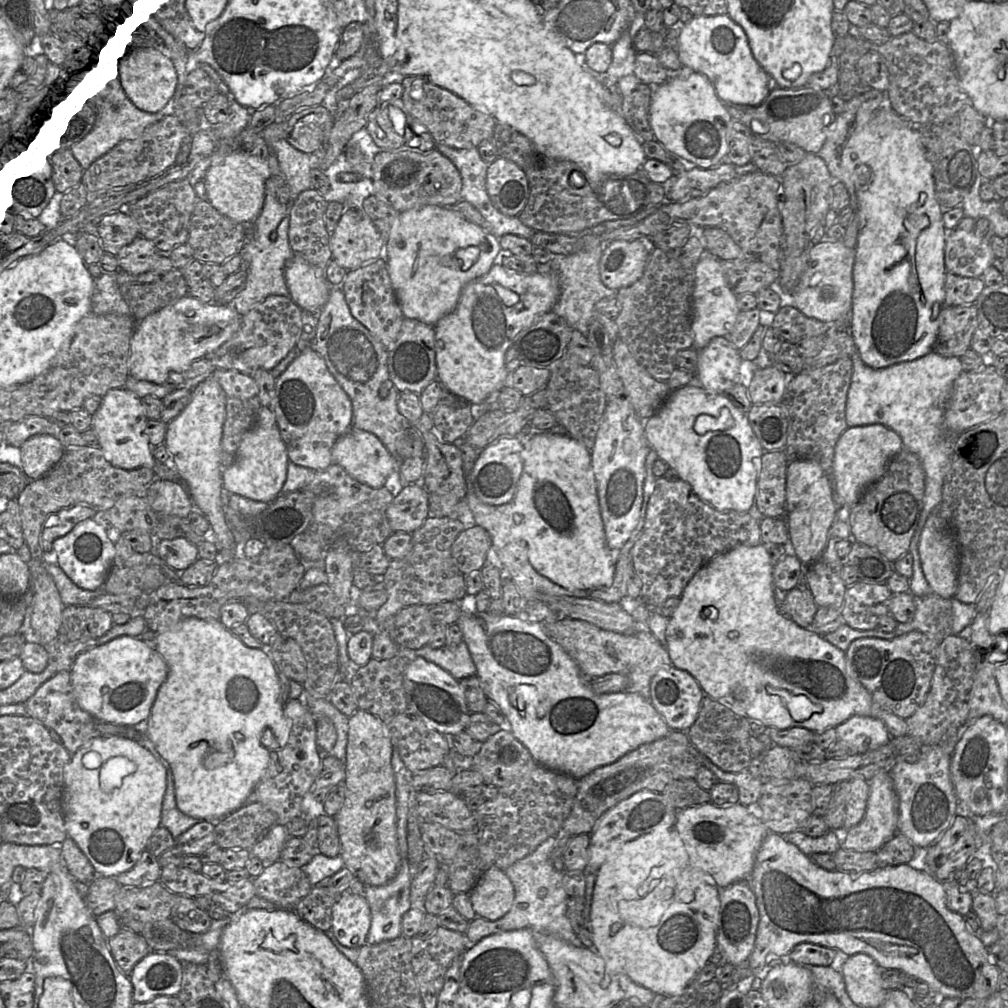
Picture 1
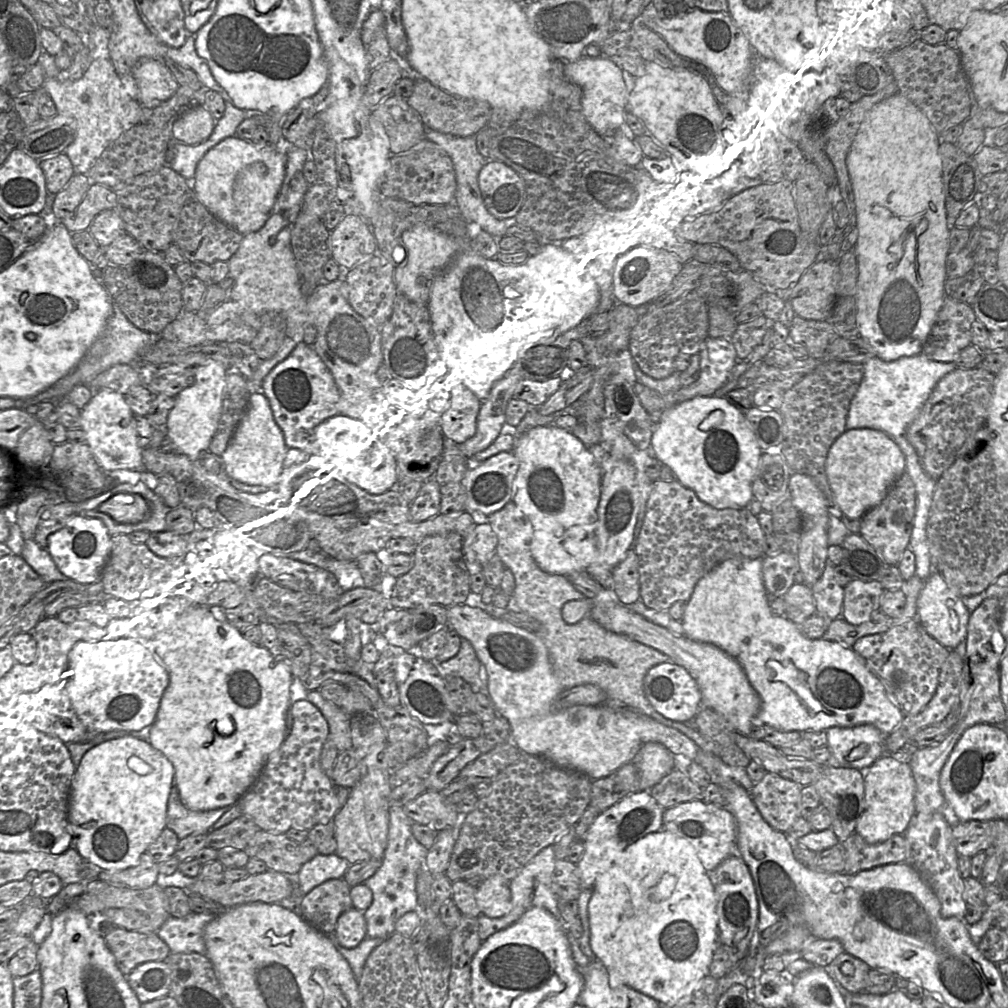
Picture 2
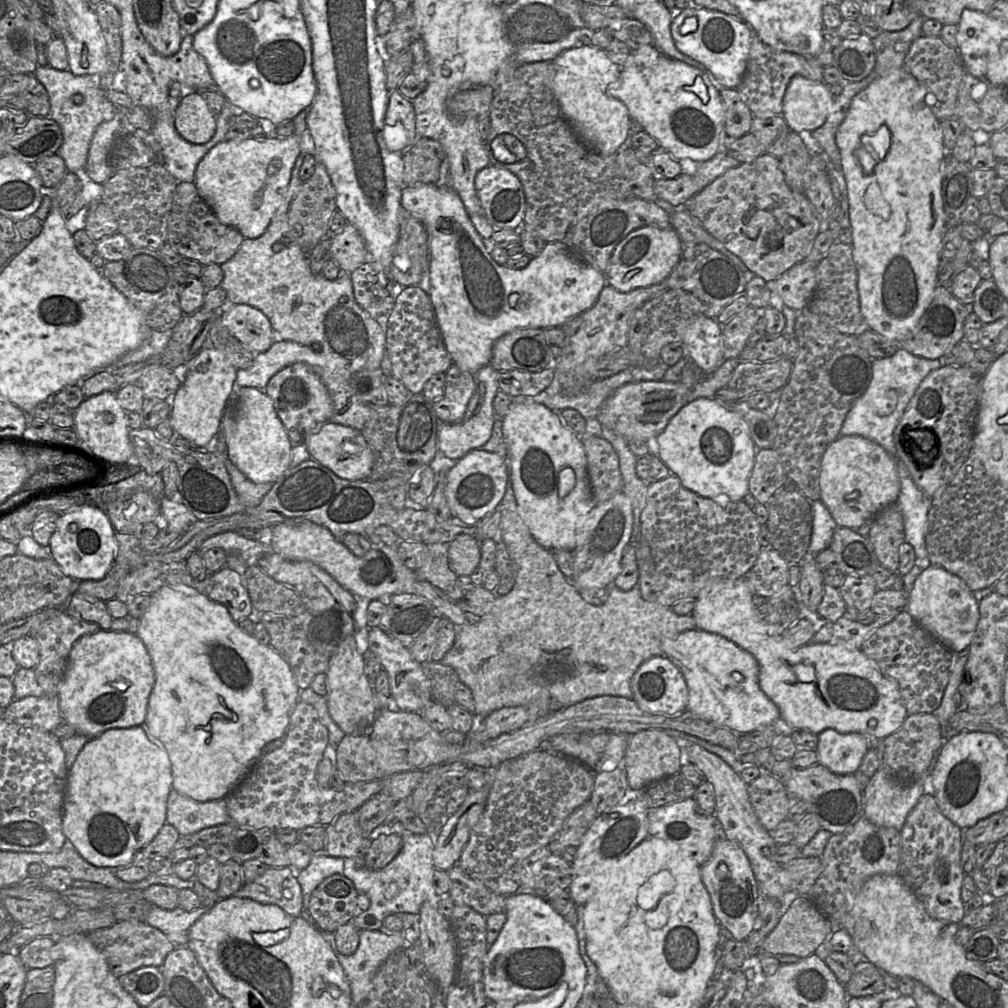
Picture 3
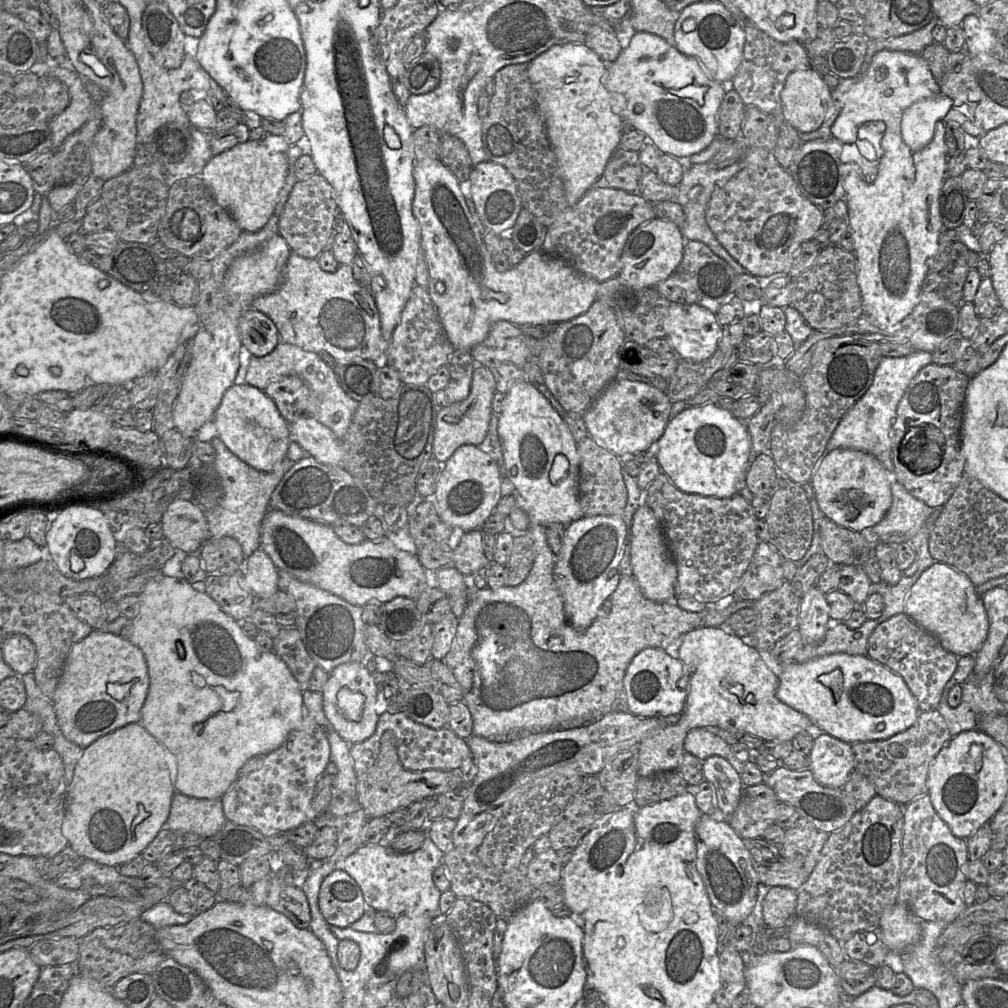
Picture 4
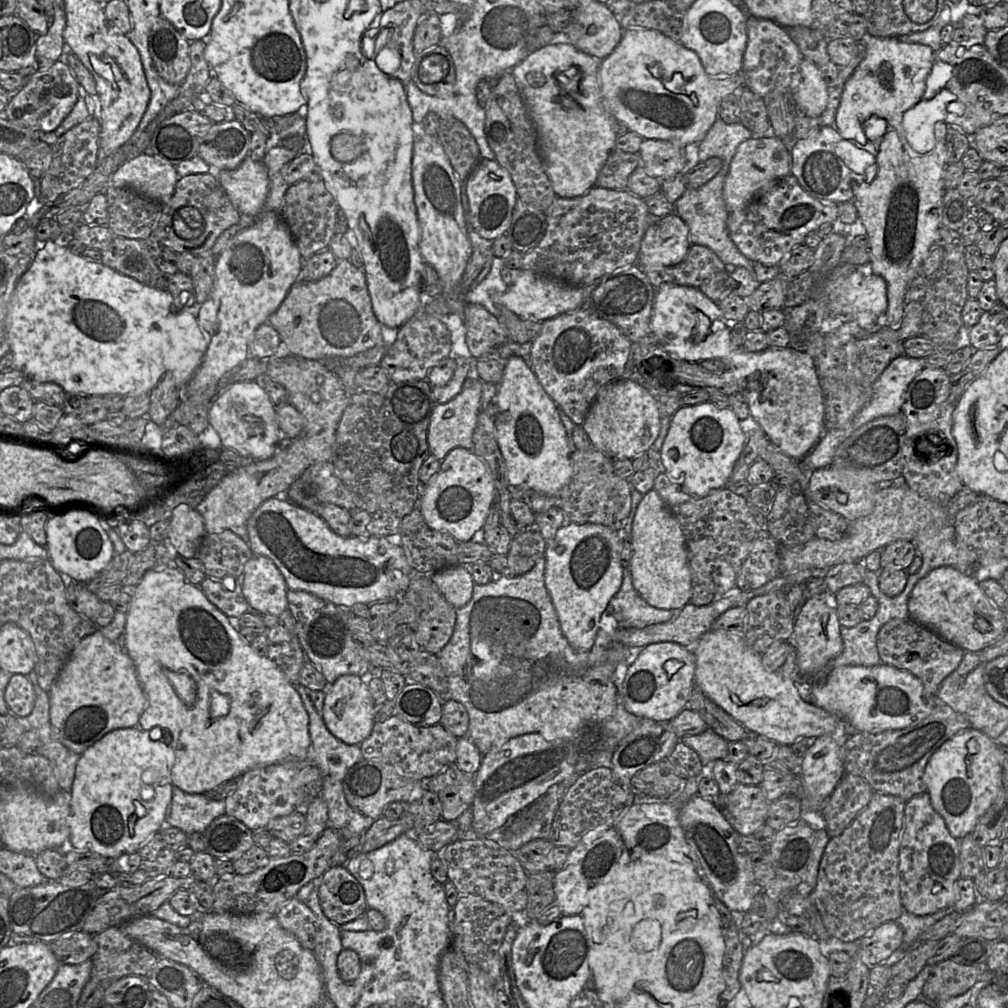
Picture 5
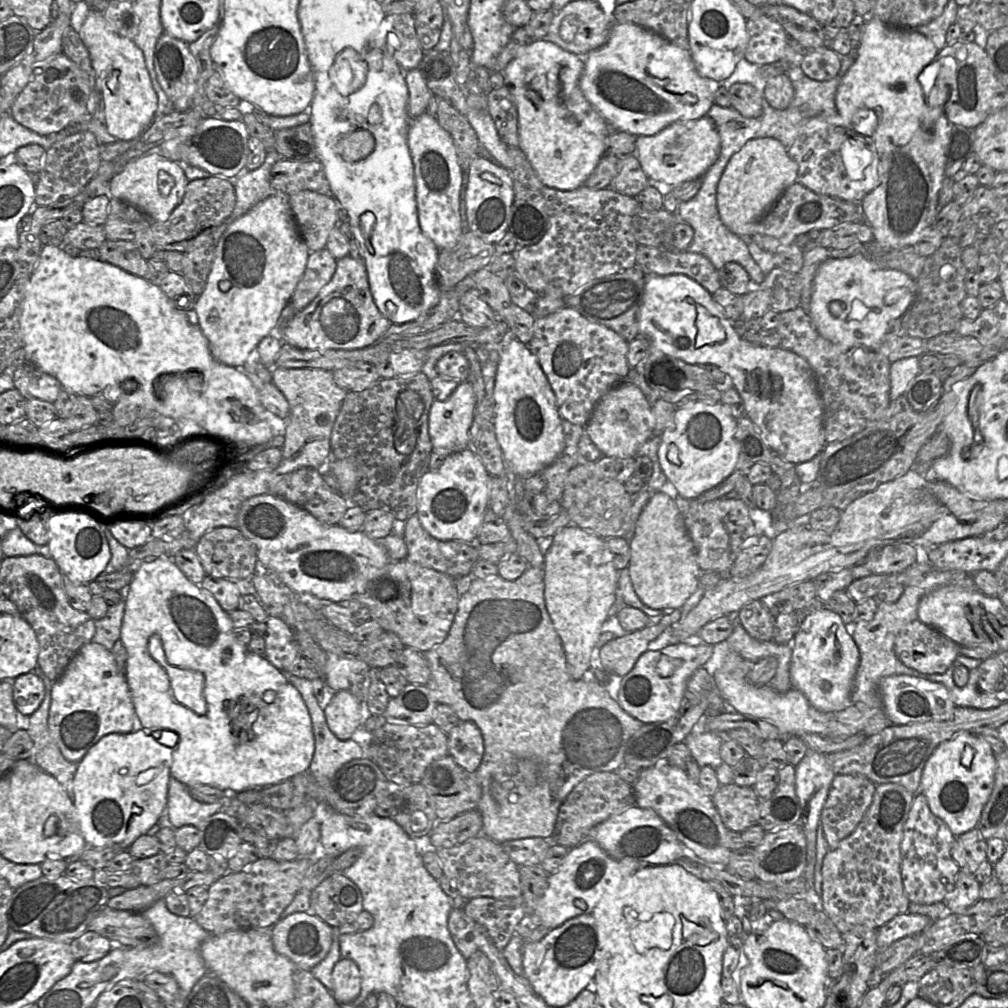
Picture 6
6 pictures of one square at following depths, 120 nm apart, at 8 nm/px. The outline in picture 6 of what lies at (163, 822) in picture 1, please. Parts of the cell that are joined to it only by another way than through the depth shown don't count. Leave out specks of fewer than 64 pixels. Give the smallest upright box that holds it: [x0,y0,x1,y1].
[165,777,220,828]

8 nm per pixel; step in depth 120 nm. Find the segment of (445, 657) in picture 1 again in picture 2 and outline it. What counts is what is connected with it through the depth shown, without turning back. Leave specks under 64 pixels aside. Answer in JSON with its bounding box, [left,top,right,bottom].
[435,639,488,691]

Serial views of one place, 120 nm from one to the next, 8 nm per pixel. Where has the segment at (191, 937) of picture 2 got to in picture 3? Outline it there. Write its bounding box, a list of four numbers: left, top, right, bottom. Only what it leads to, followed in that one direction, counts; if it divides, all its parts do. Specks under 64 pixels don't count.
[143,905,210,946]

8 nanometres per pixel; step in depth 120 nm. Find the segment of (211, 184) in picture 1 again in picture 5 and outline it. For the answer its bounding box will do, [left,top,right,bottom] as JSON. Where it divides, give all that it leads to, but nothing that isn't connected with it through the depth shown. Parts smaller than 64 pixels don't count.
[216,157,269,216]

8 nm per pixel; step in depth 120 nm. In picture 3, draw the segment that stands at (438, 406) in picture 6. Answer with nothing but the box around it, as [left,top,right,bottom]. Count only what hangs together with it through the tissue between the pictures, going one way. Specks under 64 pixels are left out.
[437,365,499,460]

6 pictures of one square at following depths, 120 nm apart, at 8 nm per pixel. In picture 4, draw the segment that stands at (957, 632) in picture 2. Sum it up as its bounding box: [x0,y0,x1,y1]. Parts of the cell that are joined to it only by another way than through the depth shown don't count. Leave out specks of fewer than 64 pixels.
[905,563,989,656]

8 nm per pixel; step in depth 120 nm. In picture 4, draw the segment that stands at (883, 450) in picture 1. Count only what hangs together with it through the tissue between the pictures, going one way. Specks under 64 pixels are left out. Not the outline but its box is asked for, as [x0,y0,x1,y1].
[811,448,892,531]

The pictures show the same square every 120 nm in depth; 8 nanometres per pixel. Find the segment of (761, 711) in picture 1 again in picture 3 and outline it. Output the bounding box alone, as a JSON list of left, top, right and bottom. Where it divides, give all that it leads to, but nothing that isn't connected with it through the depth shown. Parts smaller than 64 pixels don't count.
[691,576,908,741]

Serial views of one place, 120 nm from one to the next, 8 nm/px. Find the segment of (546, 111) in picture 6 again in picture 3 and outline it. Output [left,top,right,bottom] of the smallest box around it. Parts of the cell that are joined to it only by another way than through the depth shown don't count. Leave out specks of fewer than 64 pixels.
[552,45,630,156]

